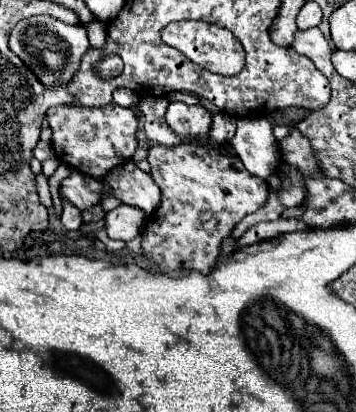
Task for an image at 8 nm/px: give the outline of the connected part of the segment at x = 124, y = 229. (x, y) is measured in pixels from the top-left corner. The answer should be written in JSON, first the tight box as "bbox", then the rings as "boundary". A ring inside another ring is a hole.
{"bbox":[105,205,147,241],"boundary":[[[119,205],[113,211],[105,215],[105,229],[111,239],[121,239],[121,241],[131,241],[135,239],[145,223],[147,215],[131,205]]]}

